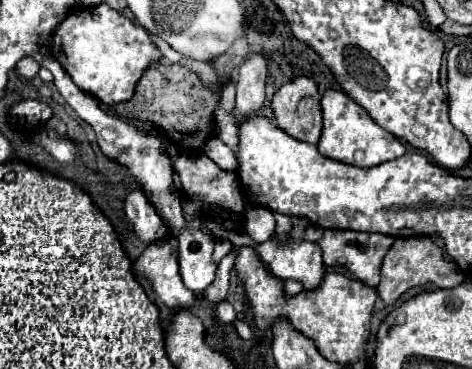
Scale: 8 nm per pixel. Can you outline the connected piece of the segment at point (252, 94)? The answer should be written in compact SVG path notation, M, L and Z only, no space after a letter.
M250 52L246 62L238 70L238 92L234 114L252 116L262 108L266 74L268 74L266 58L258 52Z

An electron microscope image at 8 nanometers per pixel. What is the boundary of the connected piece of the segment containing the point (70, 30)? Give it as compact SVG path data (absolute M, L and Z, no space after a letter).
M108 4L92 6L92 10L74 8L56 28L52 52L74 84L106 106L128 102L134 96L134 88L142 78L142 72L158 66L162 60L162 54L148 32L140 24L134 24L112 10Z

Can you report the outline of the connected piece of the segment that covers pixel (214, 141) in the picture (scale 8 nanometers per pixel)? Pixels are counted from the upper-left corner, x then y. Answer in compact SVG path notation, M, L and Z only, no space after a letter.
M212 136L212 138L206 142L204 154L206 154L220 170L224 170L224 172L234 172L236 166L238 166L238 160L236 160L234 152L232 152L226 144L222 144L222 140L216 138L216 136Z

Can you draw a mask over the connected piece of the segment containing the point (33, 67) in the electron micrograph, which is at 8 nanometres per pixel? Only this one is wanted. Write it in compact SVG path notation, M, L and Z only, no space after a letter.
M26 56L26 58L22 58L20 62L18 62L18 66L16 66L16 70L26 78L26 80L32 80L36 74L38 74L38 70L40 70L40 64L36 62L36 60L32 60L30 56Z

